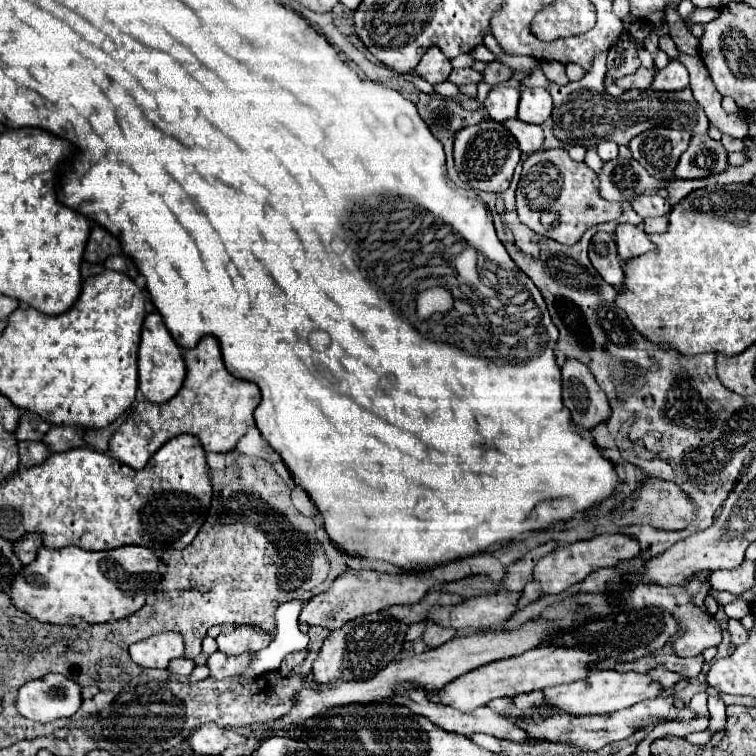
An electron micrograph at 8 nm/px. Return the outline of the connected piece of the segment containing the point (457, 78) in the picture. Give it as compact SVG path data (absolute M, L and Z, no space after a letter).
M462 68L462 70L452 70L452 74L448 76L448 80L456 86L462 86L462 84L468 84L468 82L480 82L482 80L482 74L472 70L472 68Z

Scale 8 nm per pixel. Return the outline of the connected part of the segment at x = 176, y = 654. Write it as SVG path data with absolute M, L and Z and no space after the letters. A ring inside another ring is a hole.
M178 632L150 636L130 646L130 658L142 668L168 668L170 660L184 656L184 642Z

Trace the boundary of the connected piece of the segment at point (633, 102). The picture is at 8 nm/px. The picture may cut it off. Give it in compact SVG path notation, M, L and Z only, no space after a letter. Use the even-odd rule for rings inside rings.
M538 68L532 76L526 76L520 80L522 86L542 86L550 92L554 100L554 134L562 142L570 146L586 146L594 148L602 140L612 140L616 144L628 144L634 136L640 132L654 128L654 126L666 126L674 130L686 130L692 136L694 134L706 134L708 130L708 118L704 110L694 100L690 88L684 88L680 92L658 92L658 90L628 90L620 98L614 98L604 92L594 92L582 86L582 82L570 82L566 86L558 86L550 82L544 72Z

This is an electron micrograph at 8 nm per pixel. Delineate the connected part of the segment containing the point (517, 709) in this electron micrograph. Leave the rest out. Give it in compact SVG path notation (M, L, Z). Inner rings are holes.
M530 692L530 694L518 694L512 702L512 708L504 710L502 714L508 716L516 716L518 724L524 726L524 730L528 730L530 736L536 736L538 740L546 740L546 742L574 742L576 746L580 746L582 750L600 750L602 746L616 742L616 740L624 740L628 736L632 736L636 730L642 730L646 726L654 726L662 720L674 720L674 722L690 722L694 718L694 712L690 708L682 708L678 710L672 704L672 694L662 694L654 700L642 700L630 708L612 712L612 714L592 714L592 716L574 716L574 714L566 714L566 712L556 712L552 708L546 706L546 702L542 700L542 694L538 692Z

